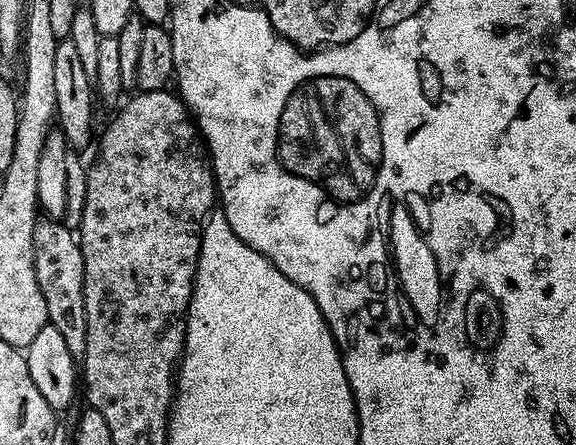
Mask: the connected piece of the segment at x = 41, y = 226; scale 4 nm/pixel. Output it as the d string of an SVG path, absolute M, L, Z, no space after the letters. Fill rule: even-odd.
M38 217L33 237L33 267L35 280L39 280L39 292L47 303L48 325L54 326L63 335L67 349L76 360L84 359L87 352L87 304L85 303L85 265L78 235L67 229L64 221Z

